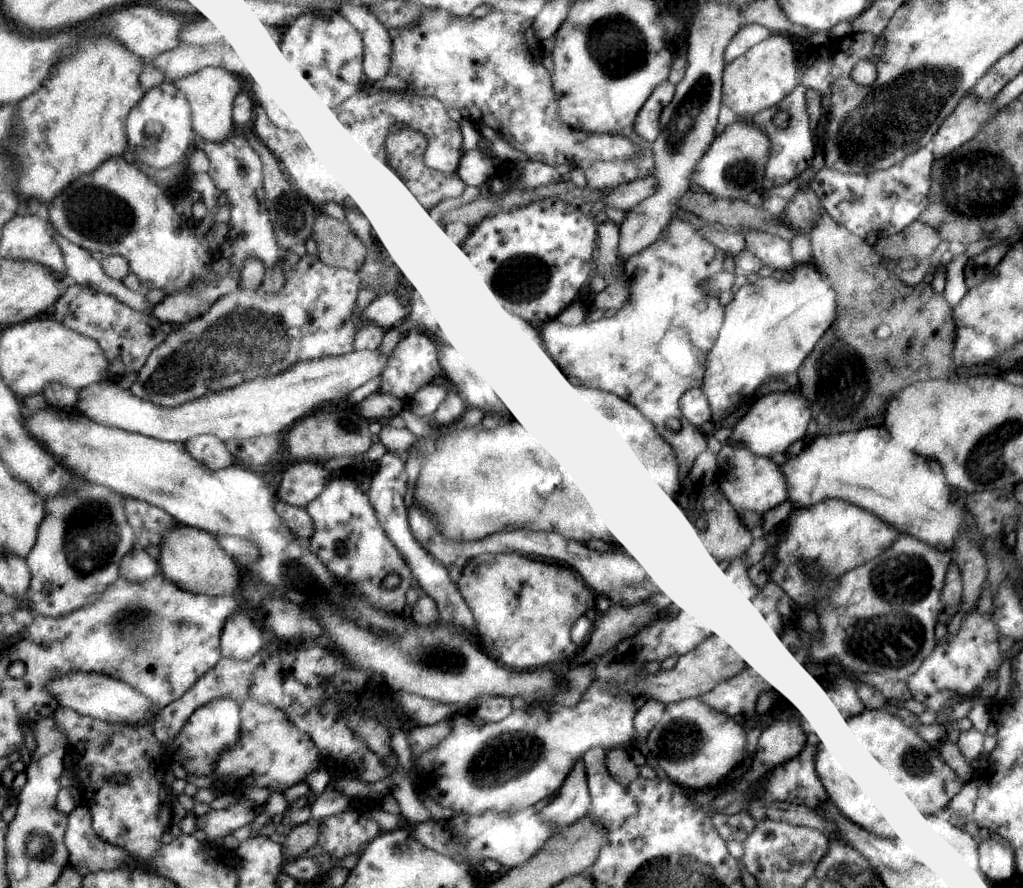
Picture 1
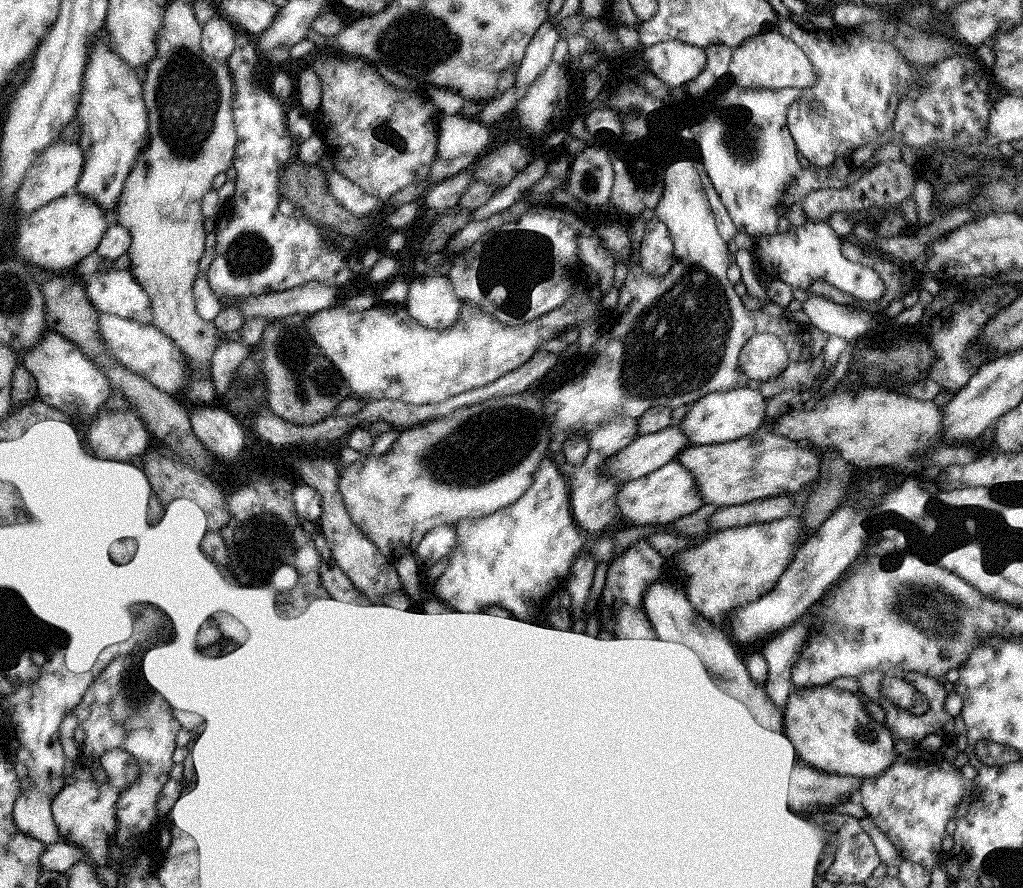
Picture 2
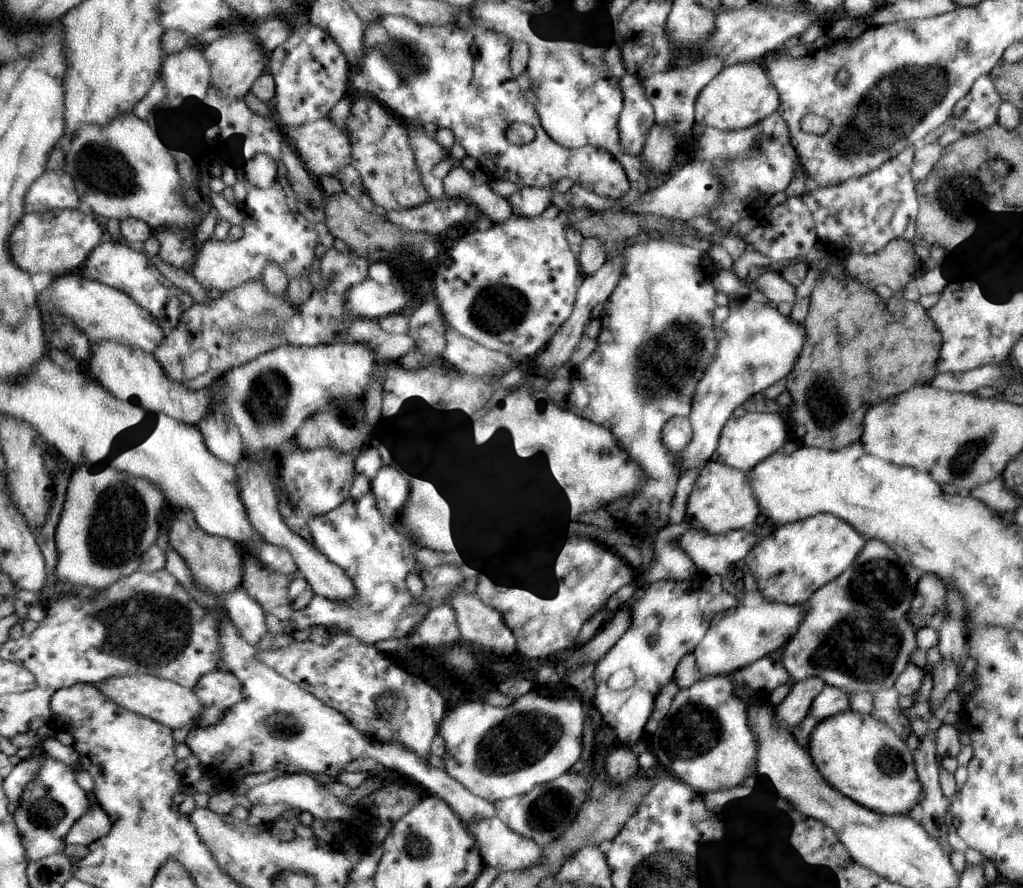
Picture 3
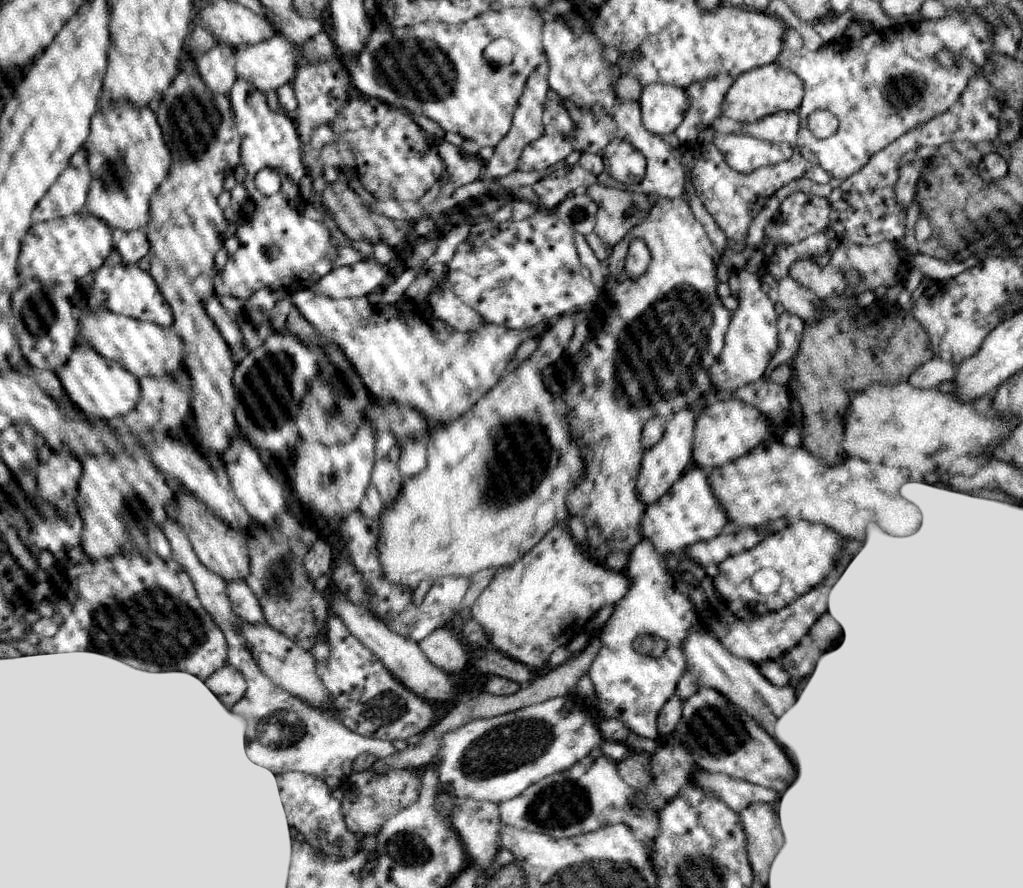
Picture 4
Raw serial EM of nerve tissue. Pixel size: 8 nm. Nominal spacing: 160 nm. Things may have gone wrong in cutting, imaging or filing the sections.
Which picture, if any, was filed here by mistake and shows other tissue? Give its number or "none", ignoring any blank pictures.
none

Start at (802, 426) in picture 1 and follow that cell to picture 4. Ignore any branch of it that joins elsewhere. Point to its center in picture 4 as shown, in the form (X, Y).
(724, 431)

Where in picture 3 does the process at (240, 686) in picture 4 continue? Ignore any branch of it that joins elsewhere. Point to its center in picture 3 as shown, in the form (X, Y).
(221, 689)

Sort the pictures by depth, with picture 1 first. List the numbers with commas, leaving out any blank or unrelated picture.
1, 3, 4, 2

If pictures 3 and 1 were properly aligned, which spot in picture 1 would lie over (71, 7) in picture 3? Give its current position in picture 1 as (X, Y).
(56, 34)

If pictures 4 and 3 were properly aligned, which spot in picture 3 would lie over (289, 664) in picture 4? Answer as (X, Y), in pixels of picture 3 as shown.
(283, 654)

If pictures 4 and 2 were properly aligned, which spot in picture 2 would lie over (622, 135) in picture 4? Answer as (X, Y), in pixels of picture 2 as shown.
(632, 86)

